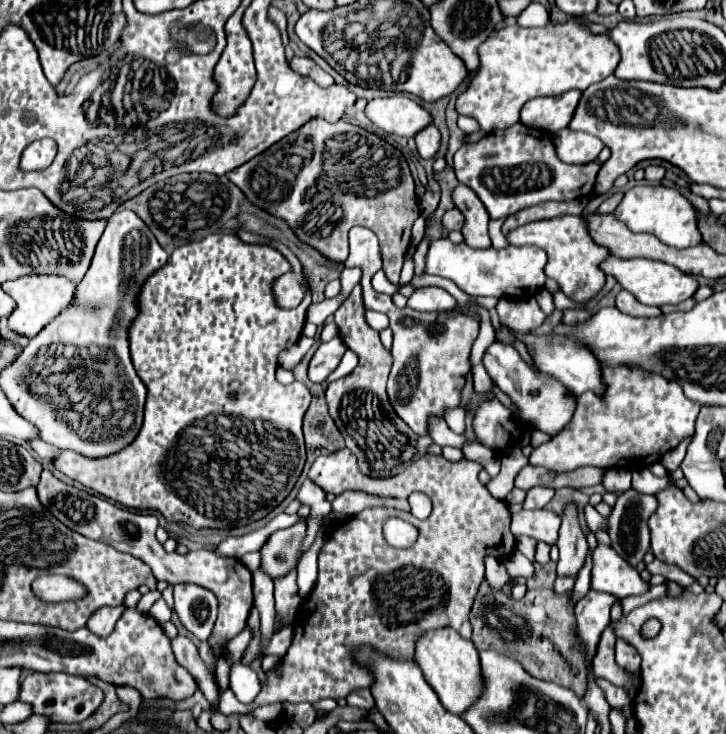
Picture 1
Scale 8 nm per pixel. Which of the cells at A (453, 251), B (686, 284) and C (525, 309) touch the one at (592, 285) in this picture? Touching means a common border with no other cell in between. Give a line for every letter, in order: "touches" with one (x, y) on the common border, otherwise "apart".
A: touches (537, 246)
B: touches (602, 262)
C: apart

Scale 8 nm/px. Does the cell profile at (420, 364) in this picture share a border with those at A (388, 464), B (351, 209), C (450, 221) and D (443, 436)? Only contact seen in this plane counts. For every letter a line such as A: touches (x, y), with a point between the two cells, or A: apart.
A: touches (391, 403)
B: touches (376, 239)
C: apart
D: touches (430, 419)

